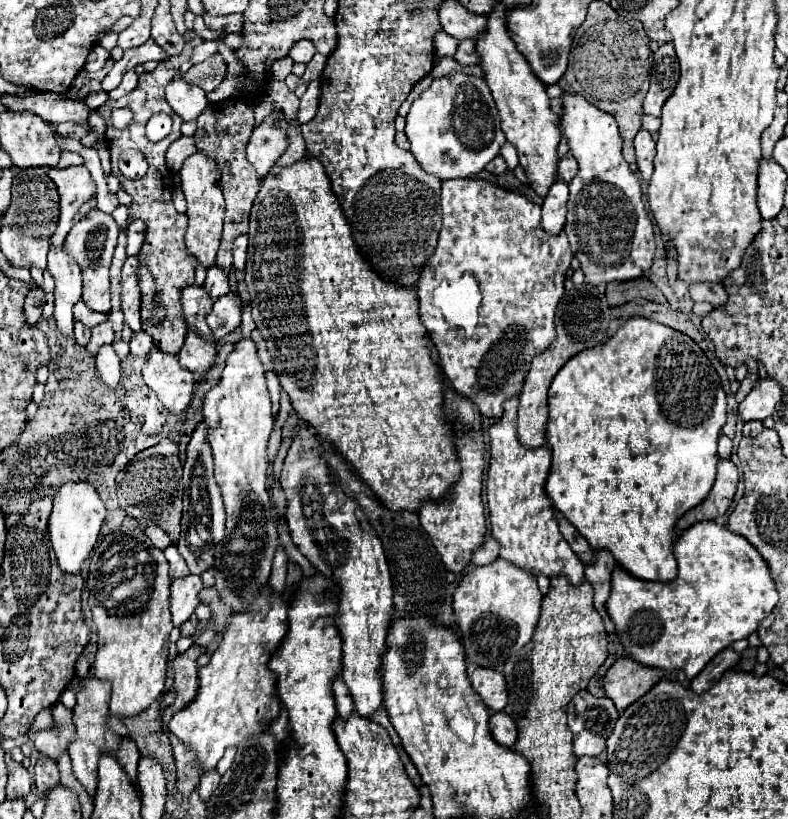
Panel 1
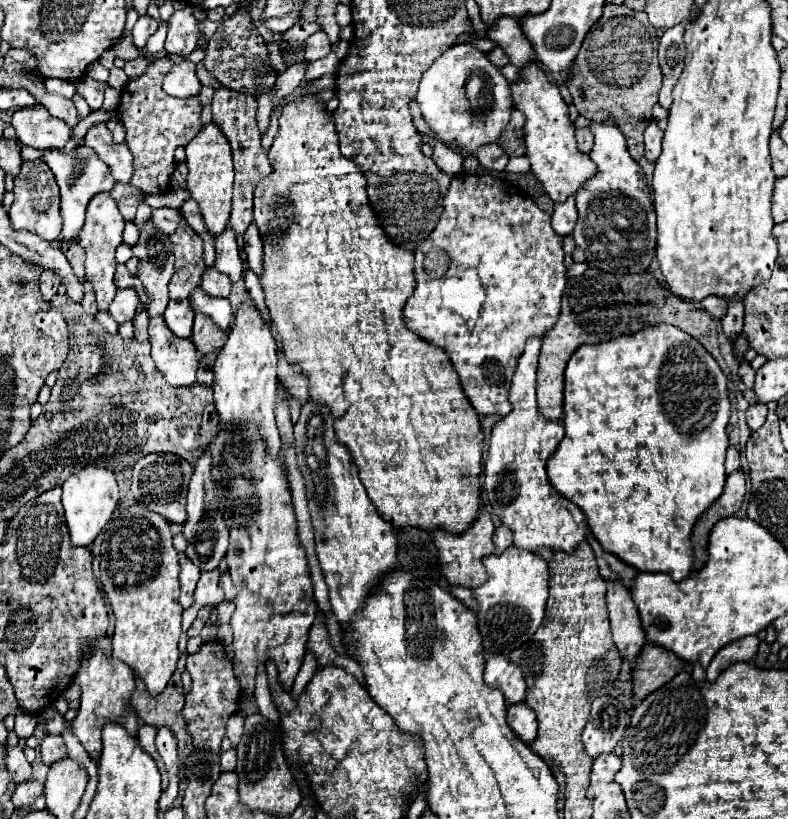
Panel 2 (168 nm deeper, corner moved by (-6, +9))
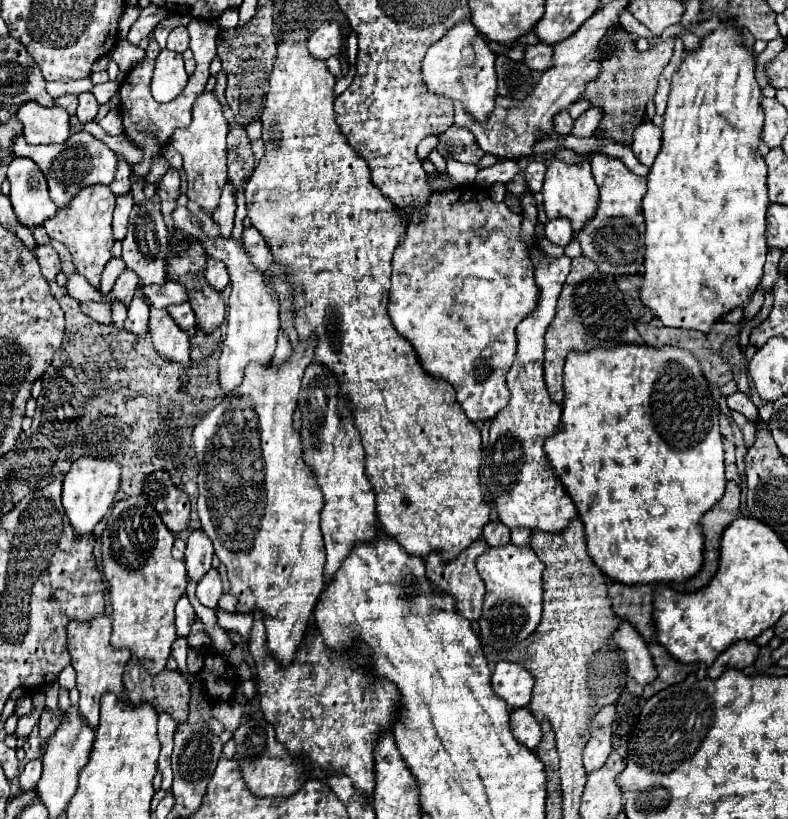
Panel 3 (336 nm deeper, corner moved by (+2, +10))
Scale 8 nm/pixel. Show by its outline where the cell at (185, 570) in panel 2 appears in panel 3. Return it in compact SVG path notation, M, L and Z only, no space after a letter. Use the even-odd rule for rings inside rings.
M184 594L184 596L178 600L178 604L176 604L176 628L178 628L178 638L188 638L194 620L196 620L194 608L192 608L188 596Z

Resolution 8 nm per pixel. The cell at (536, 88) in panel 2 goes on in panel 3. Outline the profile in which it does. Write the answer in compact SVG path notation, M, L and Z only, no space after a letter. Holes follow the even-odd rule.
M550 158L542 196L544 196L544 212L546 212L548 220L568 218L572 222L574 234L578 234L586 226L586 222L594 218L594 214L598 210L598 198L600 198L588 164L582 164L580 168L572 168L568 164L560 164L560 160L556 160L556 158Z

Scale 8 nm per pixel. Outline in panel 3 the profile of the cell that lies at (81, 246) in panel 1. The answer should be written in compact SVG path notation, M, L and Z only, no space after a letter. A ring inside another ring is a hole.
M104 184L88 186L88 188L82 188L82 192L78 192L66 206L58 208L56 216L52 216L44 222L48 236L52 240L58 240L68 246L68 250L74 258L76 272L86 276L94 288L100 286L100 276L102 276L104 266L110 260L110 250L114 244L114 240L112 240L114 204L116 204L116 196L112 194L110 186L104 186Z

